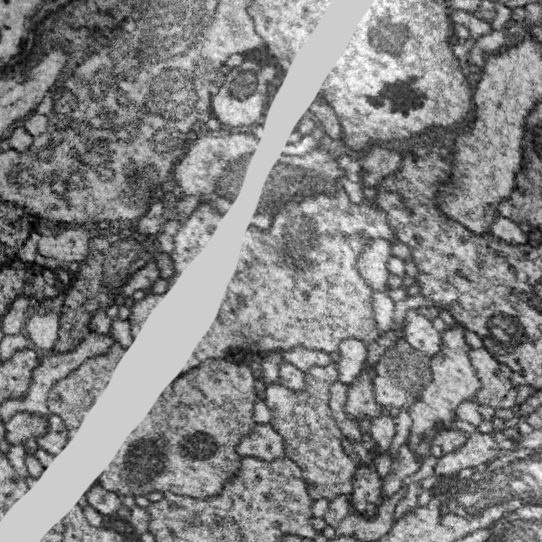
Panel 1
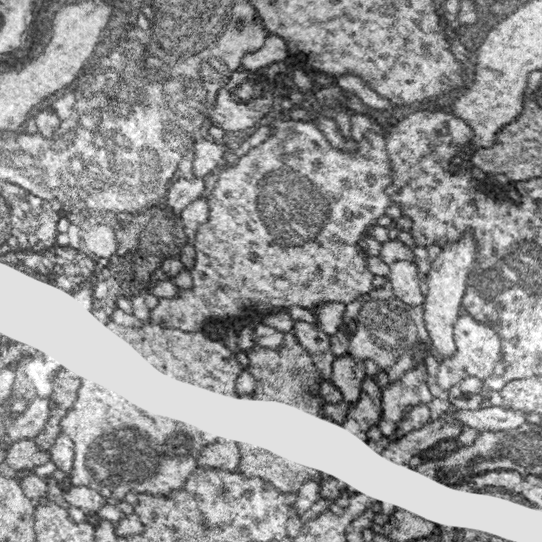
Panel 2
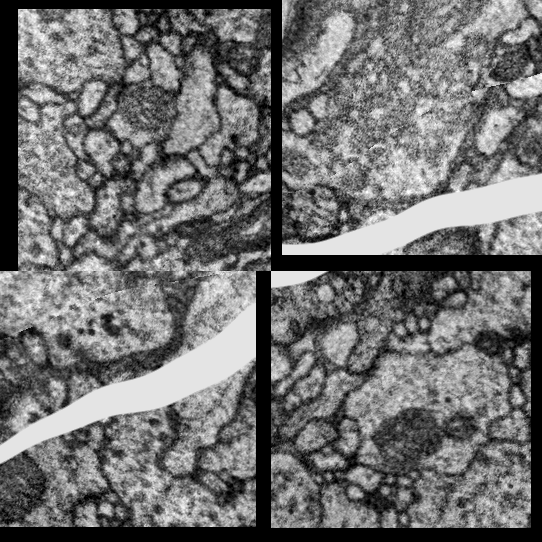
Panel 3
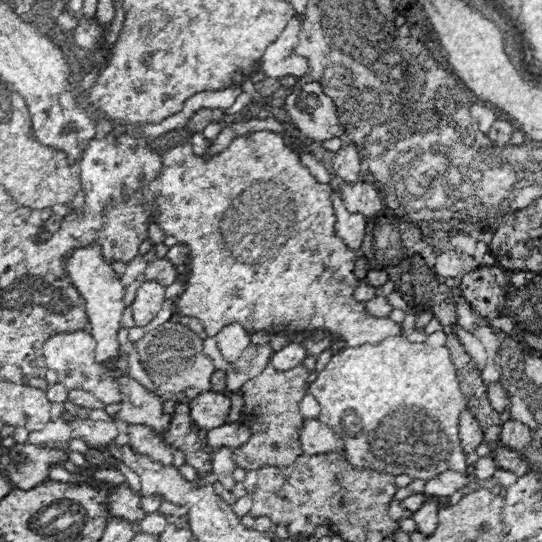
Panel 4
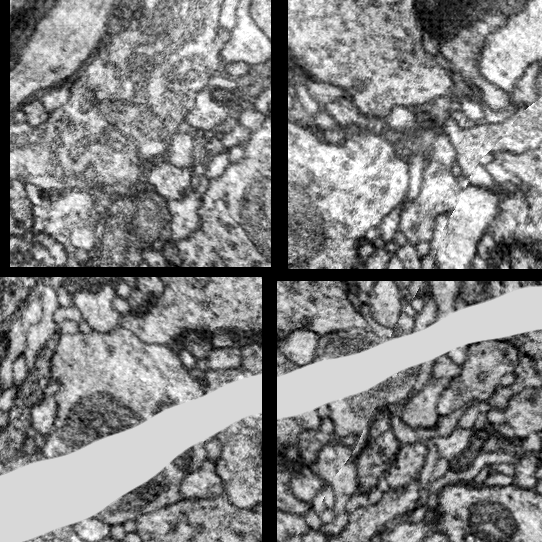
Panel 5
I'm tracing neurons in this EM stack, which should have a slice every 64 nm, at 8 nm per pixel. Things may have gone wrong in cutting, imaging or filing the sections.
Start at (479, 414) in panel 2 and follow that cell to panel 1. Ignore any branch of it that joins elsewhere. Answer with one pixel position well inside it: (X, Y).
(538, 439)

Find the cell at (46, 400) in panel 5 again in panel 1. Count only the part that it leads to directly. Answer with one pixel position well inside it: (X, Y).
(55, 442)

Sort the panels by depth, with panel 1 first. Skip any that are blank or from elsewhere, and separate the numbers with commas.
1, 3, 2, 4, 5

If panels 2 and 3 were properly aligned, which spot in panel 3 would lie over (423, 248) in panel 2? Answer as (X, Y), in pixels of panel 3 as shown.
(179, 28)

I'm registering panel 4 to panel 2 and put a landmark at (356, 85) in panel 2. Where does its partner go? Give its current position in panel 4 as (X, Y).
(194, 104)

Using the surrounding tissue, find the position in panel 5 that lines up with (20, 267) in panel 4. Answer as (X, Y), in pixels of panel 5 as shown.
(532, 213)

